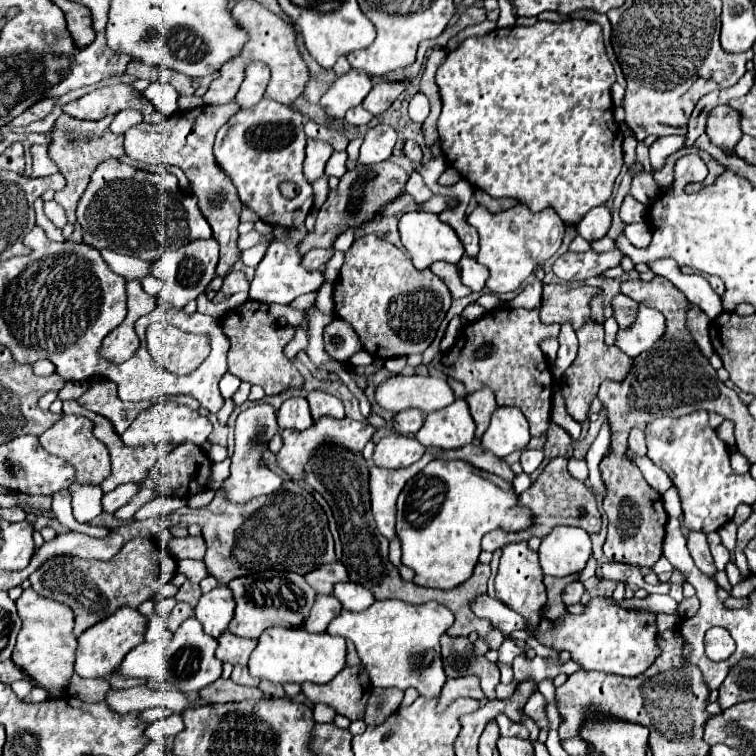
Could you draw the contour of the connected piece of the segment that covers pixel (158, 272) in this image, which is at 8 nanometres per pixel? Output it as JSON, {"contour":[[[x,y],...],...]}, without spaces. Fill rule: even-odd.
{"contour":[[[214,239],[190,241],[176,251],[164,251],[164,255],[160,255],[160,259],[154,261],[152,265],[152,275],[162,281],[162,291],[158,299],[182,309],[190,299],[196,299],[200,293],[206,291],[208,283],[214,279],[216,263],[218,263],[218,243]]]}

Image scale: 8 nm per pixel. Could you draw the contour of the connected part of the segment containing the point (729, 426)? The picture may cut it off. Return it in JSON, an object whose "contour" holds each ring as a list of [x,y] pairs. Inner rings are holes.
{"contour":[[[724,420],[720,426],[716,428],[719,438],[725,442],[728,447],[735,446],[734,425],[730,420]]]}

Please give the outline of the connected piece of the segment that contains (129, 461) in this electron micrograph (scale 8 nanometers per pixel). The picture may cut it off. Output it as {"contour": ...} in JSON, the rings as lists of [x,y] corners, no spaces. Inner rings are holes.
{"contour":[[[64,401],[62,411],[66,415],[82,415],[82,417],[88,417],[90,421],[94,421],[94,435],[108,447],[110,457],[112,457],[112,473],[108,475],[108,479],[104,479],[104,483],[100,483],[104,493],[108,493],[124,483],[142,481],[148,475],[150,467],[156,463],[156,459],[158,459],[156,447],[134,447],[134,449],[126,447],[120,439],[120,435],[114,431],[112,423],[108,423],[108,419],[104,419],[92,411],[86,411],[76,401]]]}

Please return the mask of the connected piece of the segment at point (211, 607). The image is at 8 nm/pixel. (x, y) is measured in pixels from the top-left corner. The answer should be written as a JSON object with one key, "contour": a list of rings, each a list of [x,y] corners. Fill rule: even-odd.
{"contour":[[[224,585],[214,587],[210,593],[204,593],[196,605],[196,619],[202,623],[204,631],[218,639],[226,629],[228,623],[234,617],[234,597],[232,591]]]}

